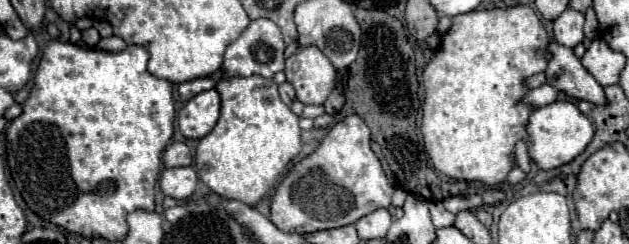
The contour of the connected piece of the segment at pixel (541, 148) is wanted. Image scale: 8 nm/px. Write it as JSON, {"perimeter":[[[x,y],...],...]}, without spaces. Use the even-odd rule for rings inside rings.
{"perimeter":[[[555,101],[551,105],[535,109],[527,121],[525,131],[527,131],[525,143],[527,143],[527,151],[529,151],[531,161],[539,169],[547,171],[547,169],[555,169],[559,165],[565,165],[567,161],[573,161],[591,141],[595,127],[593,127],[593,121],[587,115],[583,115],[575,103]]]}

